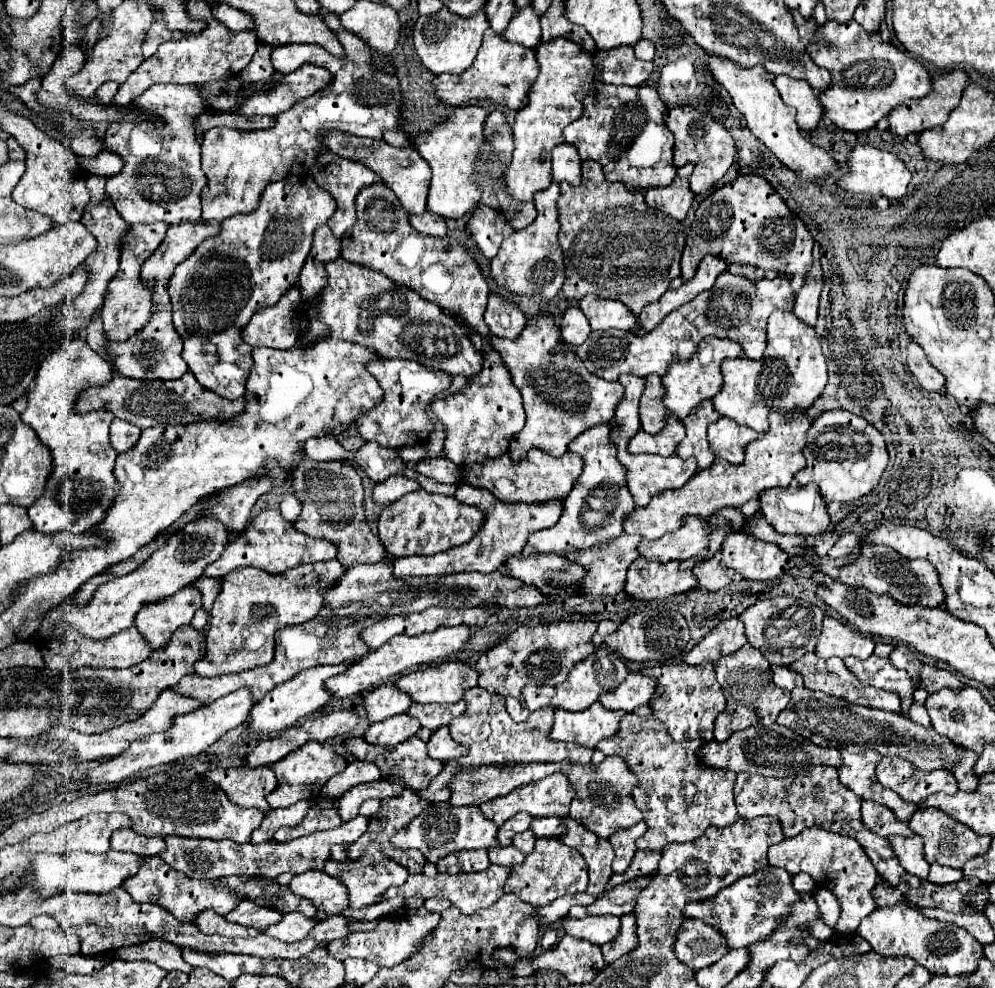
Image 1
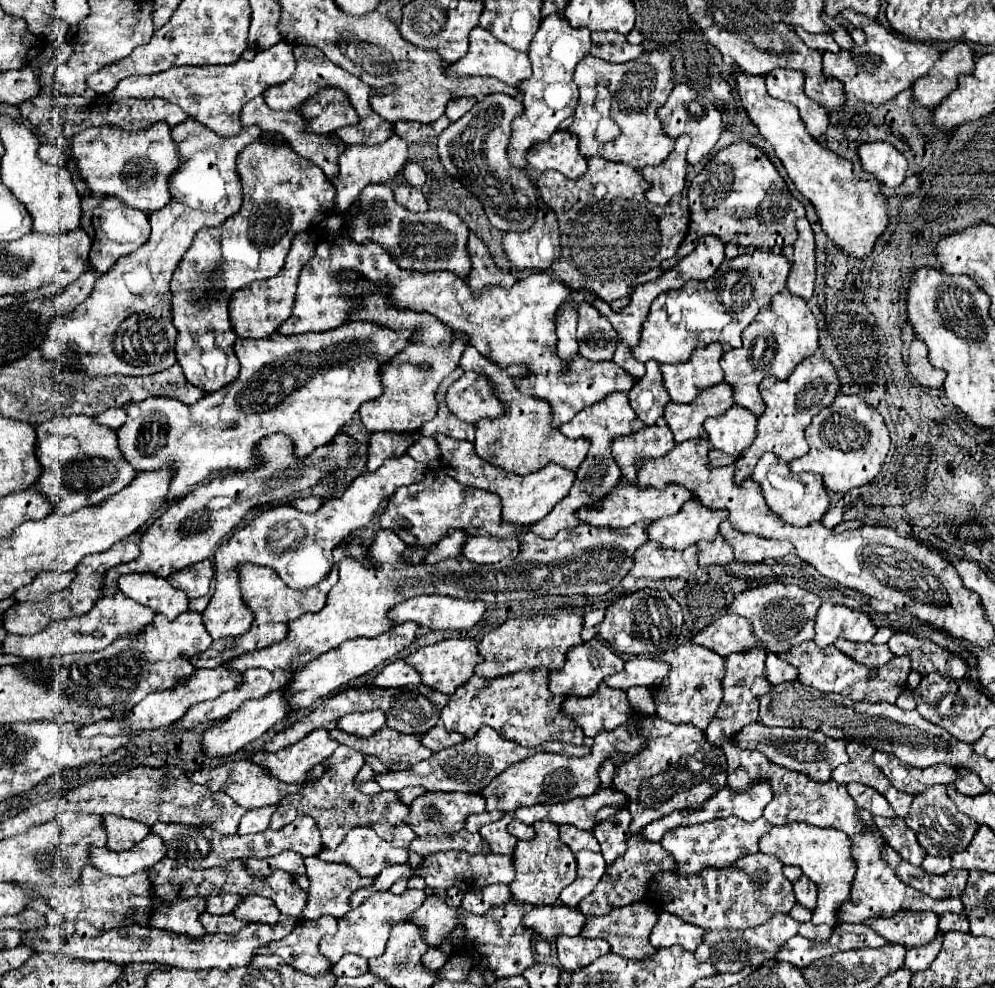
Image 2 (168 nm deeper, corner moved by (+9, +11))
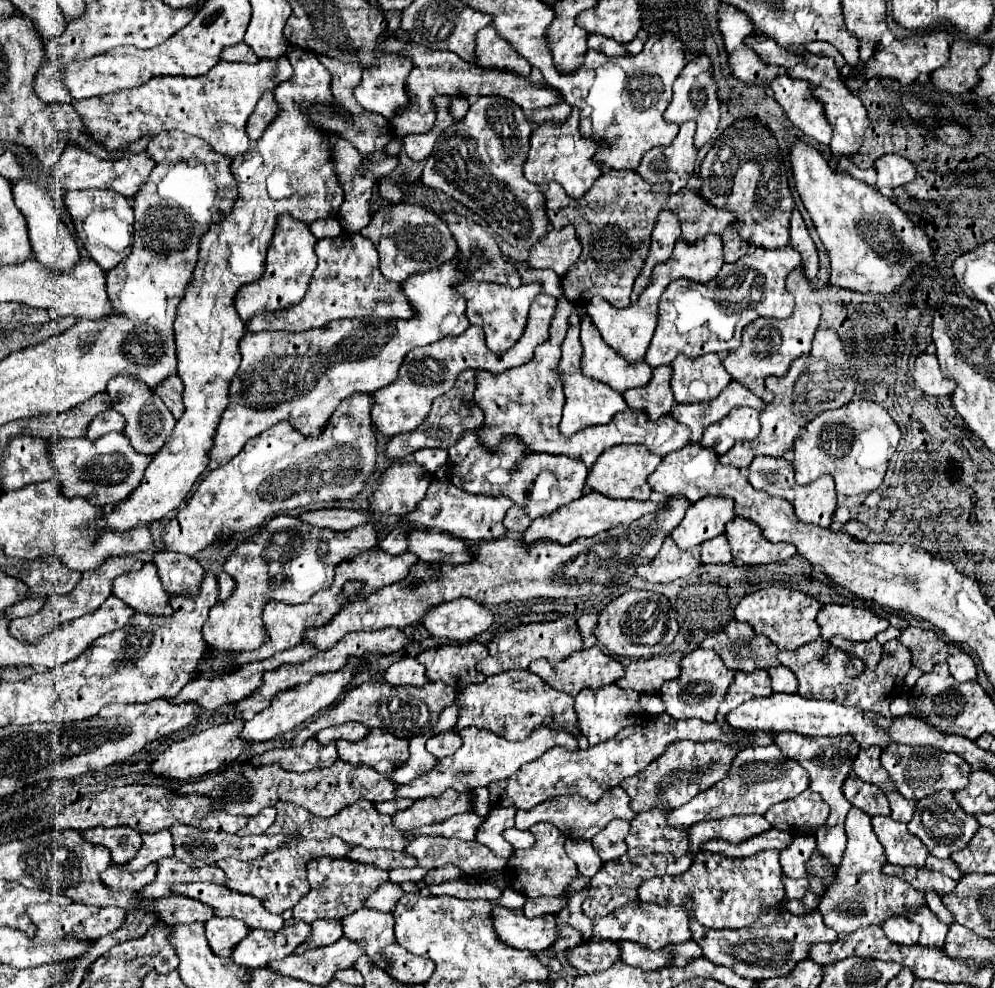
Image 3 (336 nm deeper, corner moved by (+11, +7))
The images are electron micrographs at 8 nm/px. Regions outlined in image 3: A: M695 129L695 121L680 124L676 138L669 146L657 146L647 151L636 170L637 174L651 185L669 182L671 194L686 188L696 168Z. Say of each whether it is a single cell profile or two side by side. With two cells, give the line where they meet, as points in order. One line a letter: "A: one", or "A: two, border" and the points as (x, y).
A: one

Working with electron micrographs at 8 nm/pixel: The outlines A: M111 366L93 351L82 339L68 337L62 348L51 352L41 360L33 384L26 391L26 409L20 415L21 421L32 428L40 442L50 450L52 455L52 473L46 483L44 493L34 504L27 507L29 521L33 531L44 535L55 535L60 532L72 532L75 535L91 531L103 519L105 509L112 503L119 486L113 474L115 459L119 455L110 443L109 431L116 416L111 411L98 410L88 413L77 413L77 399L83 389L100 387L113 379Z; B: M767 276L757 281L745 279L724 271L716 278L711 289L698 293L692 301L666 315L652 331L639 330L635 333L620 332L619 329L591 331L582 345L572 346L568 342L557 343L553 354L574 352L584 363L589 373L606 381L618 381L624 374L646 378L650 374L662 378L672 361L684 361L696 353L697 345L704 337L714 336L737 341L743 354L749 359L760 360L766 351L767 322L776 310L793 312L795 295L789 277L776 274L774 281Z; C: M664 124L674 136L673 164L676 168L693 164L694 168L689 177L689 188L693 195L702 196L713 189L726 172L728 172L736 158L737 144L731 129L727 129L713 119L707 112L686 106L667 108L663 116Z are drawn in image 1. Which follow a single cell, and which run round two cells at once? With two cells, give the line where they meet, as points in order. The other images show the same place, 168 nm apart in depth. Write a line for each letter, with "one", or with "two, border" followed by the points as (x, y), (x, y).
A: one
B: one
C: one

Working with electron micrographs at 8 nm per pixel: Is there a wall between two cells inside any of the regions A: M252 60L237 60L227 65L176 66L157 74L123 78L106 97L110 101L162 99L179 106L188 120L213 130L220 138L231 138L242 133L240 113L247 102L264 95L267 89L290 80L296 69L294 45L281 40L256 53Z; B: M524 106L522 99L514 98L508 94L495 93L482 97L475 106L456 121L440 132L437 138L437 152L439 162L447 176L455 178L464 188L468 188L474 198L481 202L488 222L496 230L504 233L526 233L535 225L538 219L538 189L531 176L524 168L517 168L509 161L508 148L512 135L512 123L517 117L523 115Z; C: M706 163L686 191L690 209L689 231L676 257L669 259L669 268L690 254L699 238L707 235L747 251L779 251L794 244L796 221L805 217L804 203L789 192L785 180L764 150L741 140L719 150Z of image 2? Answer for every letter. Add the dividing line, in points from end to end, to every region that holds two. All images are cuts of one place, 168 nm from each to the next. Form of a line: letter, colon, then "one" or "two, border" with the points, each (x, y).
A: one
B: one
C: one

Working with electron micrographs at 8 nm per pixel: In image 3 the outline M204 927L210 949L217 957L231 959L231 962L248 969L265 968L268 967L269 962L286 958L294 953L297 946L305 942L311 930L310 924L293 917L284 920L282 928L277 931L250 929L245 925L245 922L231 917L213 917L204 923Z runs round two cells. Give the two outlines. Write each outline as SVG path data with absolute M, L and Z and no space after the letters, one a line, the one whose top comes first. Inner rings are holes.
M213 917L204 923L204 927L210 949L217 957L226 958L226 960L232 957L233 947L250 931L245 922L231 917Z
M289 918L277 931L250 929L247 936L233 947L231 962L255 969L268 967L269 962L282 960L294 953L308 938L310 924Z

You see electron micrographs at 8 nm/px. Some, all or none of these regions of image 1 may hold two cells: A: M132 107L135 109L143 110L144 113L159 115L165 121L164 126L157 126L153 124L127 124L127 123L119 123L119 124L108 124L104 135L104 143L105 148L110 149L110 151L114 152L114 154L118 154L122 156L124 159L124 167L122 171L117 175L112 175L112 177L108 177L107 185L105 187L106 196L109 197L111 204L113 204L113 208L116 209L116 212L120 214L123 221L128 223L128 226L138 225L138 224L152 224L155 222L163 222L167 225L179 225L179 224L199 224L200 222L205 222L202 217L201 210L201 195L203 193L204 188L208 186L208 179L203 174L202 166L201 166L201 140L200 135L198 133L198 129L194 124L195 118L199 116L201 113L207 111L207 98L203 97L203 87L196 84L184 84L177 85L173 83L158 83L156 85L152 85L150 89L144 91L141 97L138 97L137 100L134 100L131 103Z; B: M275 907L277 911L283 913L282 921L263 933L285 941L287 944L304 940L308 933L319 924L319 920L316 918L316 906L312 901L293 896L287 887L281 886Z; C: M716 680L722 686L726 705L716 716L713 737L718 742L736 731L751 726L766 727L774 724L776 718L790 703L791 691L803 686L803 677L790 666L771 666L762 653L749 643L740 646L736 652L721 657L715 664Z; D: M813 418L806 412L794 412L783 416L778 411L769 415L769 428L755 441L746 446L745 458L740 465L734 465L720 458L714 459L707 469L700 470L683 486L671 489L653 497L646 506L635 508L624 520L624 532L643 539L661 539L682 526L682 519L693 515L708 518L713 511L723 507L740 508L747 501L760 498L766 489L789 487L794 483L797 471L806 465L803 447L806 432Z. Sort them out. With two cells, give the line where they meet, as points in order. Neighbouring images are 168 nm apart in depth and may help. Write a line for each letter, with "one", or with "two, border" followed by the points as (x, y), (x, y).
A: one
B: two, border (283, 914), (290, 911), (298, 911), (306, 916), (315, 918)
C: two, border (771, 666), (772, 681), (790, 692)
D: one

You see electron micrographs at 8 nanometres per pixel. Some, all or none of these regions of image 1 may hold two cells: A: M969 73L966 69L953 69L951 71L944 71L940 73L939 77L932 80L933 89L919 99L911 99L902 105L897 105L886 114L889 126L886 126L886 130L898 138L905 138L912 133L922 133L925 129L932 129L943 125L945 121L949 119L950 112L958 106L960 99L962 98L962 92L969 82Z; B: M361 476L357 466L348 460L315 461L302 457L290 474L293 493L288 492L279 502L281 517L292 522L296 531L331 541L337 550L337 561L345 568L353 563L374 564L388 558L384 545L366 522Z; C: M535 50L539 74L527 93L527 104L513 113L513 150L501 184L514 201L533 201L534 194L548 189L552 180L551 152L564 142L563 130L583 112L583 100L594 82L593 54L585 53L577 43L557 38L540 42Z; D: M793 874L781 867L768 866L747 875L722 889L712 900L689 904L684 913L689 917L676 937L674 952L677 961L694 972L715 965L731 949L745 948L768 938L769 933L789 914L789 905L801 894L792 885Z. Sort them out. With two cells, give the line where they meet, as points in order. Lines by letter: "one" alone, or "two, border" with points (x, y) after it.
A: one
B: two, border (294, 493), (300, 503), (300, 511), (293, 522)
C: one
D: two, border (689, 918), (700, 918), (717, 928), (731, 947)

